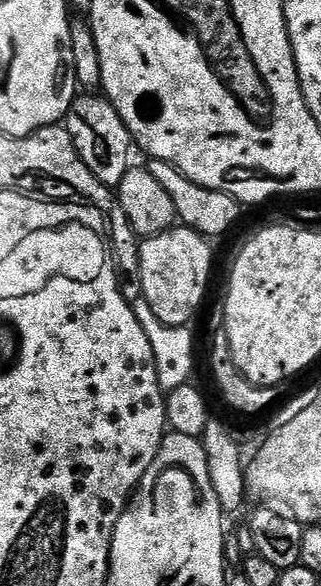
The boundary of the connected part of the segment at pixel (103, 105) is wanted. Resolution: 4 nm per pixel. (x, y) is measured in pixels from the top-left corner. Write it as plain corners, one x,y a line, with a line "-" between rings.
103,95
76,96
65,118
65,128
69,131
73,147
77,147
77,155
81,155
85,167
89,167
89,171
93,171
93,175
97,175
101,183
117,187
132,164
133,142
130,131
125,127
113,103

